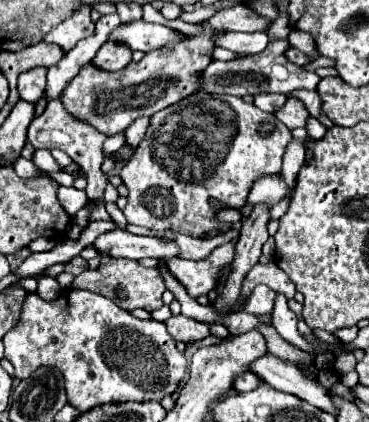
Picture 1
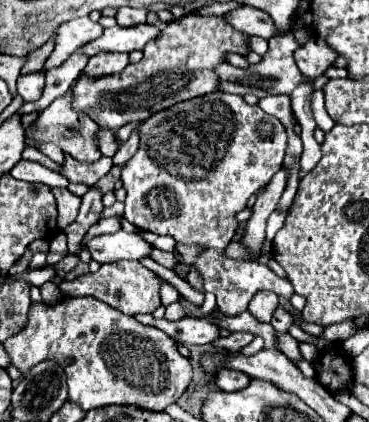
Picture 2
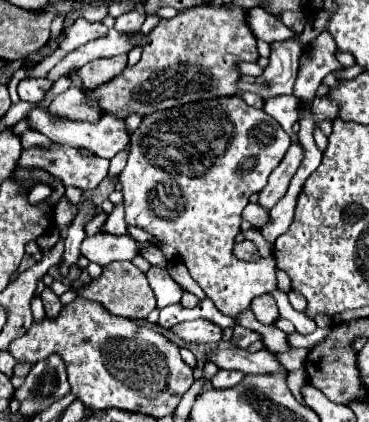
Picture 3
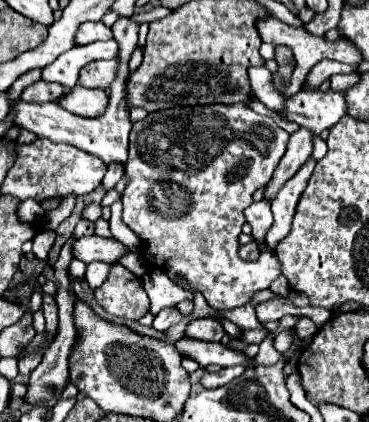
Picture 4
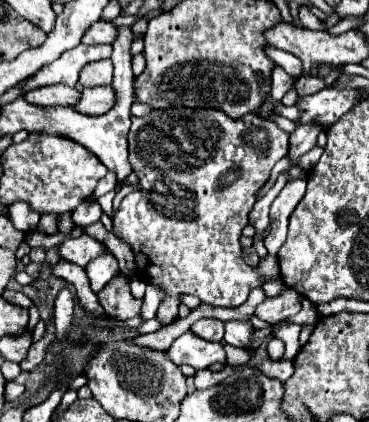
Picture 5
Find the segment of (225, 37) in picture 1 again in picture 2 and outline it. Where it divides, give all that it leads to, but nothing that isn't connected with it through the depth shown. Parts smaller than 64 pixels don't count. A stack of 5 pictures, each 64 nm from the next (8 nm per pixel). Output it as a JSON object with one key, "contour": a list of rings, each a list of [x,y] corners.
{"contour":[[[248,36],[246,38],[246,48],[250,52],[256,52],[256,54],[264,56],[264,52],[268,50],[268,42],[264,38],[260,38],[260,36]]]}

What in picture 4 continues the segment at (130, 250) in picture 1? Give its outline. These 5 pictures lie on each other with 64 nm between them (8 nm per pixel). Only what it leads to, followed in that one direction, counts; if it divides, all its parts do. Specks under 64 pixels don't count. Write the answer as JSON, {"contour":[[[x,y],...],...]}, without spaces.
{"contour":[[[84,236],[74,242],[74,258],[90,264],[90,262],[106,262],[114,264],[122,256],[130,252],[128,246],[124,246],[116,238],[102,238],[102,236]]]}

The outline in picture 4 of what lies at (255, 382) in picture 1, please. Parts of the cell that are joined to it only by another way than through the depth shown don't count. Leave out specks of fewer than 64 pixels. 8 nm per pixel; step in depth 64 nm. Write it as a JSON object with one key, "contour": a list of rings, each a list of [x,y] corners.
{"contour":[[[236,366],[236,368],[224,368],[224,370],[216,372],[216,374],[206,372],[206,374],[202,376],[202,384],[204,384],[206,388],[220,388],[220,386],[232,382],[232,380],[234,380],[236,376],[240,376],[242,372],[244,372],[244,370],[242,370],[240,366]]]}

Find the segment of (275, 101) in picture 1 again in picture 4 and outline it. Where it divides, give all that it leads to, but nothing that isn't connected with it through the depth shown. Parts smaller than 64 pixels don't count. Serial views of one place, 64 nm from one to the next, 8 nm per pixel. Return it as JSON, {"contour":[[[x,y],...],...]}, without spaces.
{"contour":[[[332,90],[298,92],[290,98],[284,98],[284,108],[276,110],[276,114],[286,122],[298,122],[301,127],[306,127],[312,132],[315,146],[313,158],[318,161],[328,151],[326,141],[320,137],[320,134],[346,114],[346,104],[342,92],[340,94]]]}

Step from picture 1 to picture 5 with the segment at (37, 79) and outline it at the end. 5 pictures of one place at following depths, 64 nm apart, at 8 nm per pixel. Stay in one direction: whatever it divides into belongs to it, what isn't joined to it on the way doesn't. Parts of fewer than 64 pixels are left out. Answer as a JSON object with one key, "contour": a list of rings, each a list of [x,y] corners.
{"contour":[[[52,84],[52,86],[40,86],[24,94],[24,100],[36,104],[36,106],[72,106],[76,104],[80,92],[76,88],[68,88],[64,84]]]}

